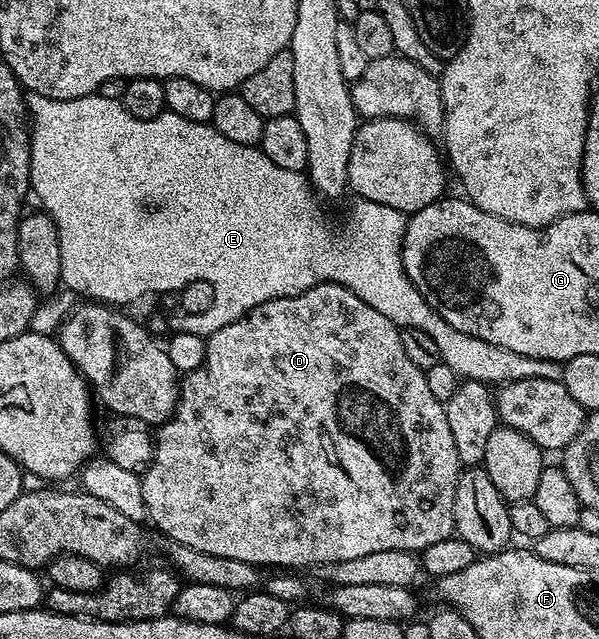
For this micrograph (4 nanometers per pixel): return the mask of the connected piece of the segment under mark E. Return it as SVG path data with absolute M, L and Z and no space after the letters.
M104 93L86 95L76 99L50 99L40 95L28 94L25 102L29 112L31 136L31 191L39 198L38 206L51 216L51 220L57 225L59 234L59 244L61 245L61 283L64 288L68 287L71 291L80 291L87 301L98 301L104 305L123 305L127 299L127 291L172 291L178 293L183 290L184 283L193 281L209 281L213 285L213 305L205 309L205 313L200 315L180 314L178 330L194 335L204 337L217 333L225 325L233 325L245 313L249 313L257 305L265 301L273 301L281 297L293 297L305 293L318 283L336 283L361 297L365 305L373 305L377 313L389 317L400 329L412 327L413 329L422 329L433 337L437 344L441 362L449 365L453 373L457 373L460 380L472 379L478 383L488 385L502 385L512 383L513 381L529 381L530 379L557 379L563 378L563 364L554 363L552 359L538 359L537 357L525 357L522 353L513 353L510 349L501 349L501 345L489 345L489 341L481 341L481 337L469 337L469 333L461 333L461 329L453 329L445 317L441 317L425 301L425 297L415 288L413 281L405 273L403 264L403 238L407 228L408 216L397 209L389 209L389 205L377 205L377 201L356 198L355 204L351 207L351 212L347 215L347 220L340 227L331 227L329 220L323 216L323 211L319 208L320 200L317 198L317 192L311 186L311 180L301 171L290 171L281 169L278 165L273 165L269 157L258 147L249 145L237 145L237 141L229 141L229 137L221 137L217 129L210 123L198 123L197 121L185 121L172 111L163 111L157 117L152 119L142 119L133 117L123 108L122 102L118 98L110 99Z

